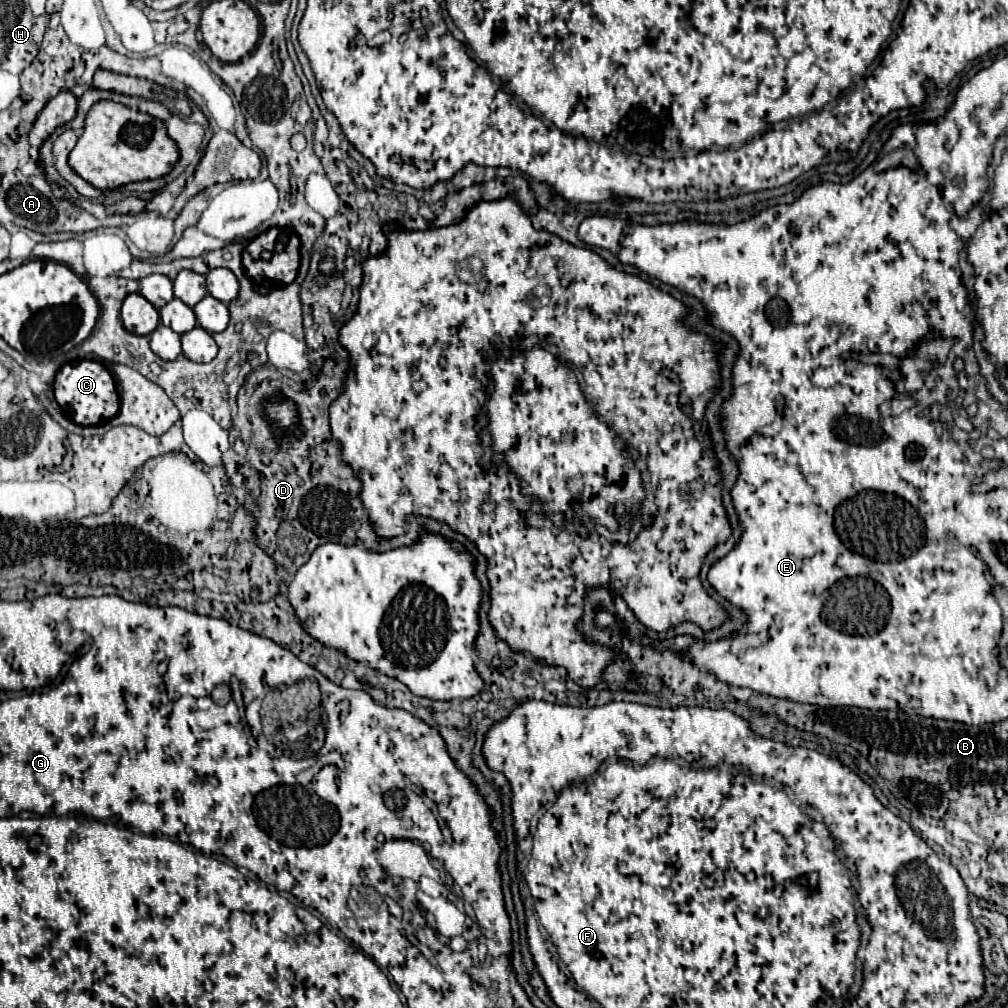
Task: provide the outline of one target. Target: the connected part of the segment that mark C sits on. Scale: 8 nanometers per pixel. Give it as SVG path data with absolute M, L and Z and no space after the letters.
M81 360L65 364L55 378L55 400L61 406L61 412L81 424L81 426L99 426L109 422L119 410L119 394L111 372L95 360Z

